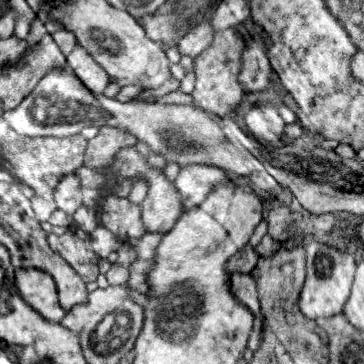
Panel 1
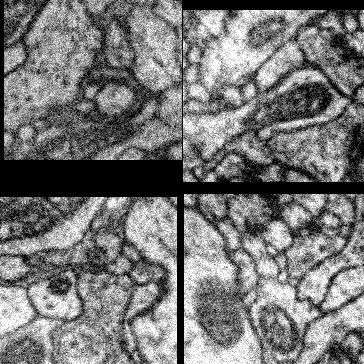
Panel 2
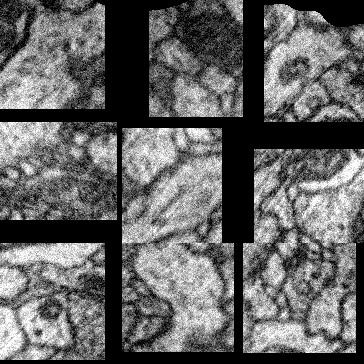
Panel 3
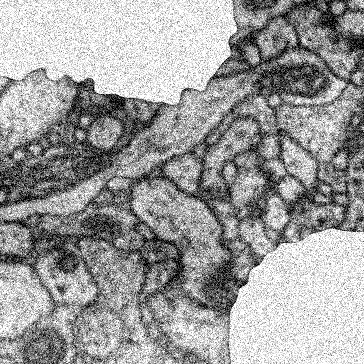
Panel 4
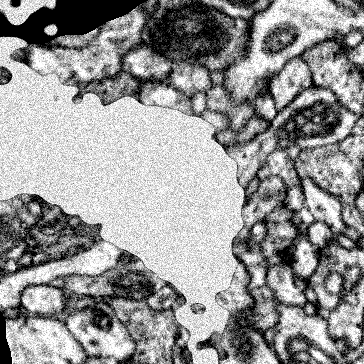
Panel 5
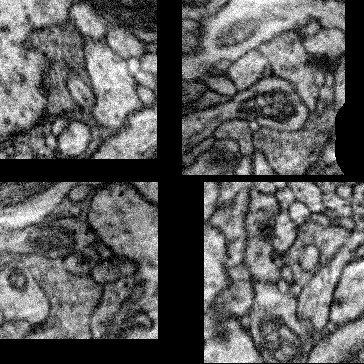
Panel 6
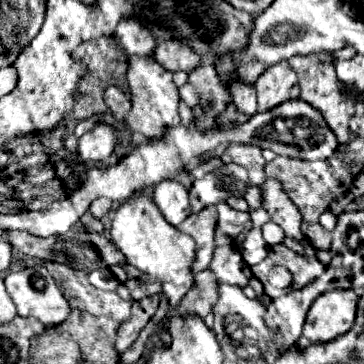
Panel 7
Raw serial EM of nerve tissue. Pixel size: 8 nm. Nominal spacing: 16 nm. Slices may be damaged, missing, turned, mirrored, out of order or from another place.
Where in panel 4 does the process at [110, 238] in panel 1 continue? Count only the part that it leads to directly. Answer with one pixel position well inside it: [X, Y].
[276, 215]

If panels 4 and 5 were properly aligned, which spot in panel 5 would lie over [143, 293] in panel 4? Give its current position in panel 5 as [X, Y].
[174, 345]

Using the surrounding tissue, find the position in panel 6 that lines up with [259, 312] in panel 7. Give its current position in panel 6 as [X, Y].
[291, 308]

